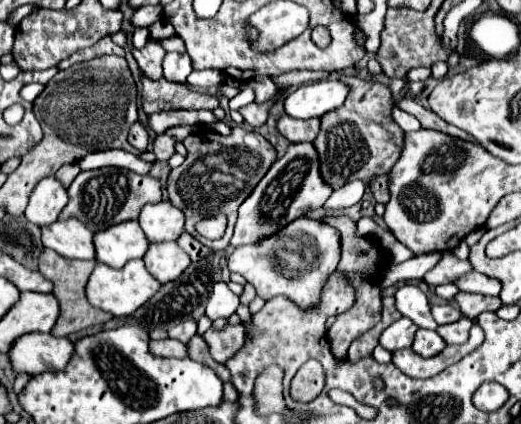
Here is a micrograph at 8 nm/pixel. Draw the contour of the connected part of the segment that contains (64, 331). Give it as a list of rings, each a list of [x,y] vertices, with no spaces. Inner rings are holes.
[[[44,249],[40,259],[38,259],[38,265],[40,265],[40,273],[48,281],[54,283],[54,295],[60,303],[60,317],[58,317],[54,329],[50,331],[54,337],[68,337],[68,335],[78,333],[82,329],[88,329],[88,327],[94,327],[94,325],[104,325],[106,321],[112,319],[110,313],[106,313],[102,309],[92,309],[86,301],[86,295],[84,295],[86,281],[90,277],[90,273],[94,271],[96,261],[70,261],[66,257],[60,257],[52,249]]]

